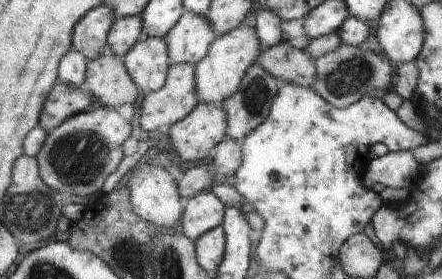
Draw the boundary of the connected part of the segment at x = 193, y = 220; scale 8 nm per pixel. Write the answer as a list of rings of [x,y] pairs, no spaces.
[[[205,189],[188,198],[183,208],[179,229],[196,243],[203,233],[222,225],[226,206],[212,191]]]

